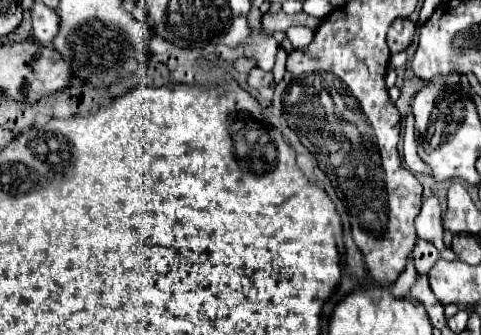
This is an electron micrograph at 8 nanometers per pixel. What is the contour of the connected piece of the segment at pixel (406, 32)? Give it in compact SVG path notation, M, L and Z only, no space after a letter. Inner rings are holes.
M397 18L387 32L387 46L391 54L403 52L411 44L413 32L415 32L415 24L409 18Z

